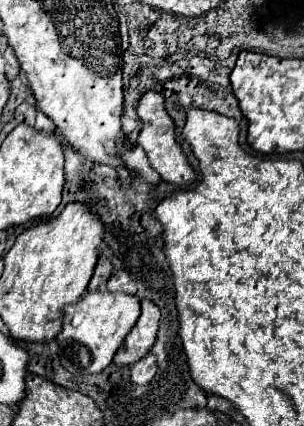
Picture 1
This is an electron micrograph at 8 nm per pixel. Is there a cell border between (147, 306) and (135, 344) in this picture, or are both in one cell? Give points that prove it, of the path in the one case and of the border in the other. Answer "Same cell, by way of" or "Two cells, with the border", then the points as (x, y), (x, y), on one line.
Same cell, by way of (149, 341)

